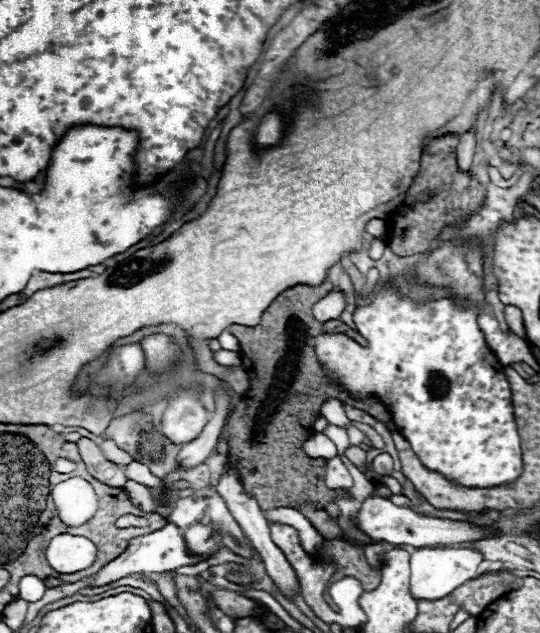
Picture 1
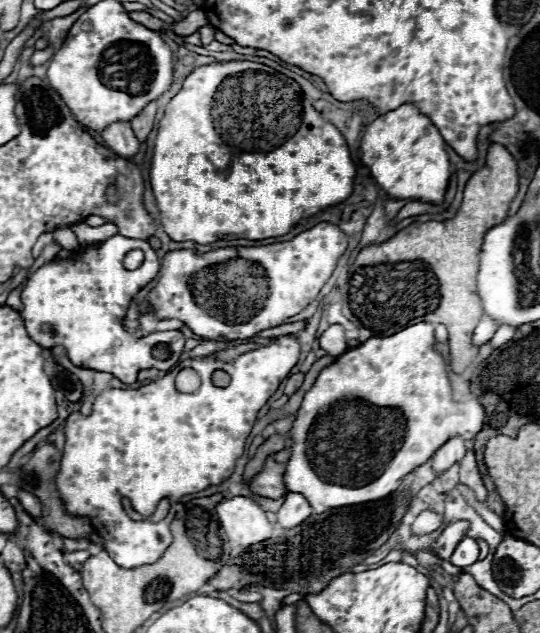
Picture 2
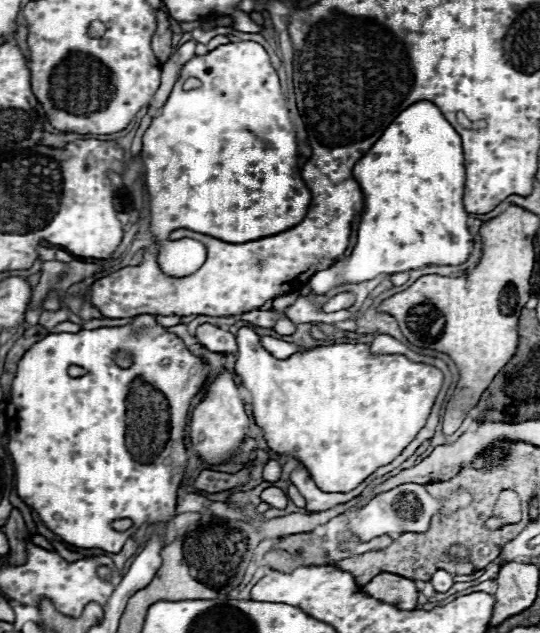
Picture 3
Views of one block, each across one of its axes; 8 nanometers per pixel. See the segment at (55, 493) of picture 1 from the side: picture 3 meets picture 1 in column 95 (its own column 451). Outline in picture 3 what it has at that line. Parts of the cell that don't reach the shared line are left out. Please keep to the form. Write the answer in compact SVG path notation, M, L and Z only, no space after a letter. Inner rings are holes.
M402 484L402 486L396 486L388 492L382 492L378 496L374 496L372 500L366 502L366 506L362 506L356 516L352 516L348 520L348 530L358 536L362 542L370 542L372 538L378 538L378 536L400 536L404 532L426 532L430 528L430 522L436 514L452 514L452 512L466 506L472 500L472 494L462 489L458 490L458 493L453 493L450 498L446 500L438 500L434 496L430 496L422 484Z

